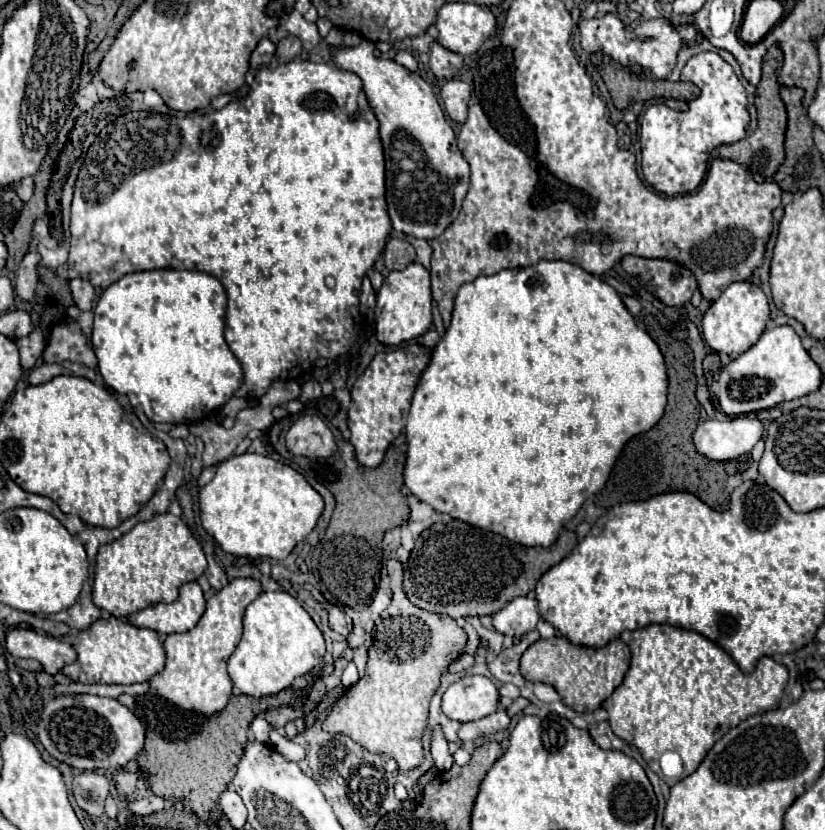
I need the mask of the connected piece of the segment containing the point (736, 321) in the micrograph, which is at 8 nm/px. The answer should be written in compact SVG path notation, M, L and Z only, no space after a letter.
M734 282L722 292L722 296L716 302L712 302L708 312L704 314L702 334L706 344L714 352L738 356L758 342L768 320L770 320L770 308L766 294L760 290L760 286L750 282Z

